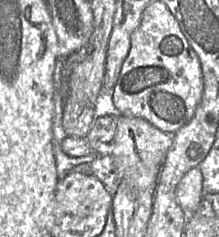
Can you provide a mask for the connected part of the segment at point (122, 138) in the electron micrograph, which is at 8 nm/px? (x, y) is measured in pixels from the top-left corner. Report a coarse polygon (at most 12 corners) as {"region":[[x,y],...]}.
{"region":[[119,115],[120,180],[156,188],[173,135]]}

